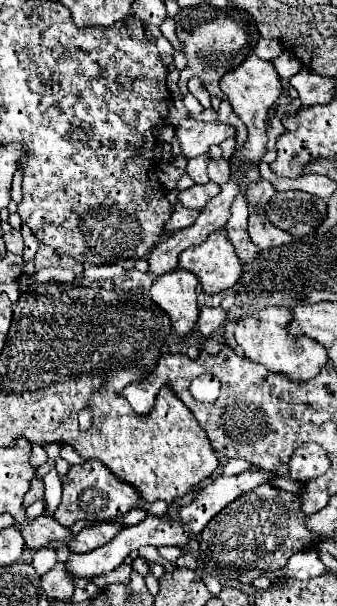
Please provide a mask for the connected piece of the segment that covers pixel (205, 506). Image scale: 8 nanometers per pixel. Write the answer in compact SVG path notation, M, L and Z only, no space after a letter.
M256 470L256 472L242 472L238 476L220 476L216 478L212 484L208 484L206 488L200 490L200 494L196 496L196 500L190 506L182 506L178 512L178 522L174 522L172 518L164 518L164 516L146 516L146 520L142 520L136 526L128 526L124 528L112 542L108 542L102 548L96 548L88 554L74 554L70 556L70 560L66 562L68 570L76 576L76 578L90 578L90 576L100 576L104 572L114 570L118 564L124 562L124 558L128 558L132 552L136 552L142 546L178 546L184 548L192 536L200 534L202 528L232 500L236 500L240 494L260 486L262 482L268 482L274 474L264 472L264 470Z

